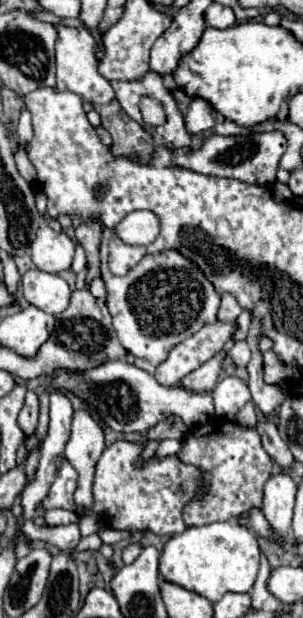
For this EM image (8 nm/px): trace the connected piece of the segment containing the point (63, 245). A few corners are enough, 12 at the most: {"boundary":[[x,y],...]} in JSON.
{"boundary":[[41,223],[31,243],[45,273],[71,267],[75,243]]}

